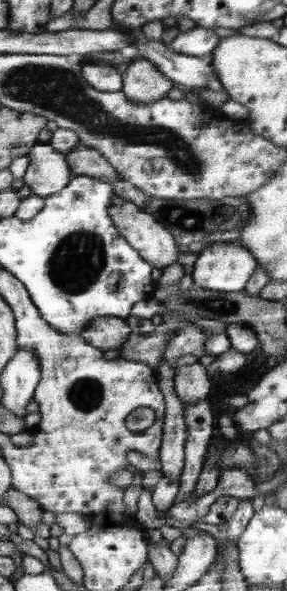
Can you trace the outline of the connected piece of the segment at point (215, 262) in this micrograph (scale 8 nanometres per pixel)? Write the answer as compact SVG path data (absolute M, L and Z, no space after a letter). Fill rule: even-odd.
M219 242L198 255L192 279L196 287L236 293L245 289L258 268L258 260L246 247Z

